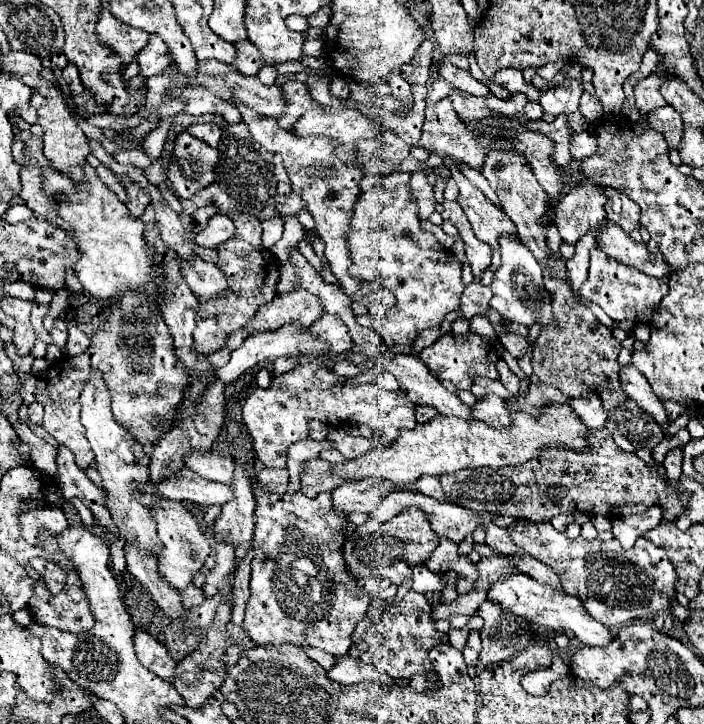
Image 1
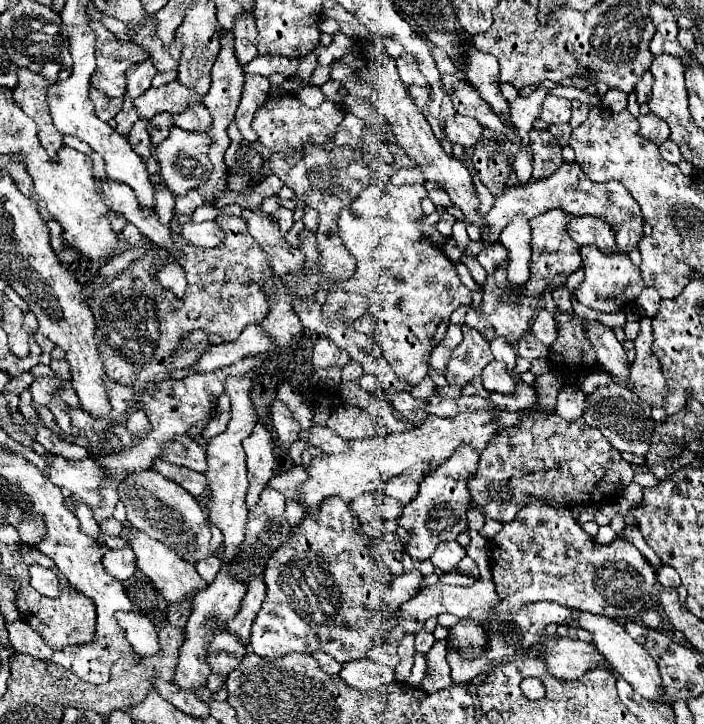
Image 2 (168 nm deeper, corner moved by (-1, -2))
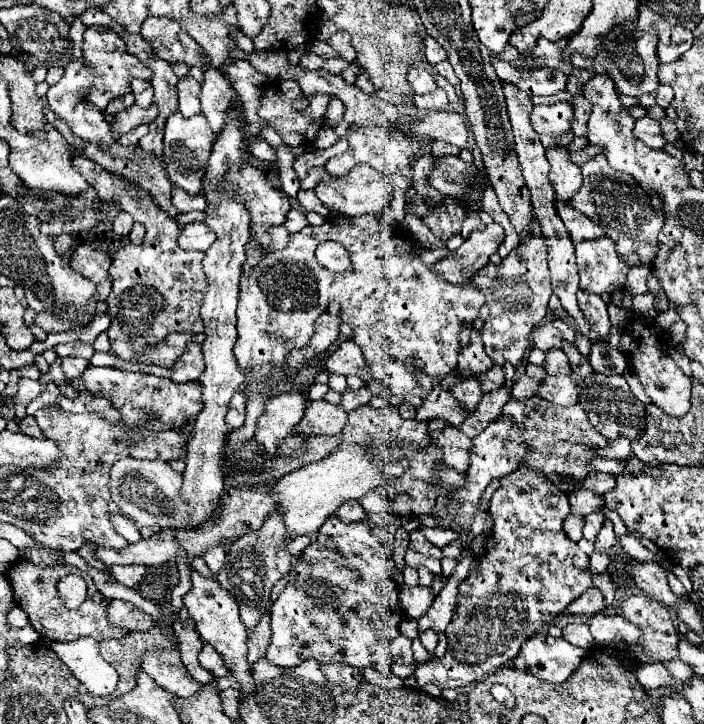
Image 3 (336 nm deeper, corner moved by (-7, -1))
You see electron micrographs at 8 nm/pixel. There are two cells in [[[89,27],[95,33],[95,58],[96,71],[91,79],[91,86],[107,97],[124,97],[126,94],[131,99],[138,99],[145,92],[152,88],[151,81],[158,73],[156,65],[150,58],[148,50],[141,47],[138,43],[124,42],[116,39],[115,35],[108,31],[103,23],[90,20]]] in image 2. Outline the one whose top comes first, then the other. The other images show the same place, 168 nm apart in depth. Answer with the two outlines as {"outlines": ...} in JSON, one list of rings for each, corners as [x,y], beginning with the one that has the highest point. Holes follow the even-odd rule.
{"outlines":[[[[90,20],[89,27],[92,27],[96,38],[96,71],[92,75],[91,86],[107,97],[124,97],[125,72],[150,58],[150,54],[138,43],[116,39],[99,21]]],[[[148,58],[135,67],[129,68],[125,72],[126,79],[126,94],[131,99],[138,99],[145,92],[152,88],[151,81],[158,73],[156,65],[153,65],[153,60]]]]}

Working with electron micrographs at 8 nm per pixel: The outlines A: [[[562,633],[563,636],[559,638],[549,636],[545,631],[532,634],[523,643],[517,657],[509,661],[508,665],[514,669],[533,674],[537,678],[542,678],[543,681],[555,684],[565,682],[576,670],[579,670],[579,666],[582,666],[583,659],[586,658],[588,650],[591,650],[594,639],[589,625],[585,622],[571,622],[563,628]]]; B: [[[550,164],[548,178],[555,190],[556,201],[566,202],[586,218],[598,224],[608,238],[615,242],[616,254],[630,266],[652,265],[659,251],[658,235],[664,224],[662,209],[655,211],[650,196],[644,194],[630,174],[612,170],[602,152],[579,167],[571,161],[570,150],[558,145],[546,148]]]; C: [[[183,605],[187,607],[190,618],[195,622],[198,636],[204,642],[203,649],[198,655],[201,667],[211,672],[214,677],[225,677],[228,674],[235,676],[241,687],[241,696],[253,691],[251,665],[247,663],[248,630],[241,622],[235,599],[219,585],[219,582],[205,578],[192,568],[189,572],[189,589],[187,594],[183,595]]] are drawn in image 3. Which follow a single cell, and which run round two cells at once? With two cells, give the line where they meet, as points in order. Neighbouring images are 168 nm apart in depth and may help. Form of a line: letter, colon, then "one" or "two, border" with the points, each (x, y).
A: two, border (562, 637), (575, 644), (587, 650)
B: two, border (580, 167), (581, 183), (572, 196), (565, 201)
C: two, border (204, 643), (207, 642), (222, 657), (230, 673)

